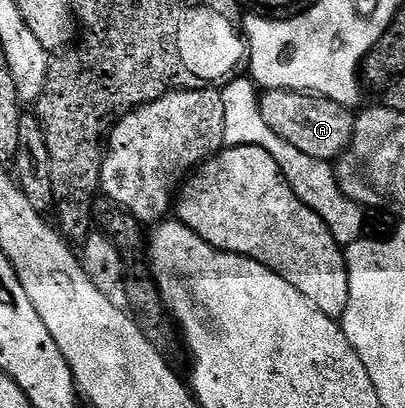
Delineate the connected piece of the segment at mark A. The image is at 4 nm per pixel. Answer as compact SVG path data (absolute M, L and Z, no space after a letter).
M264 90L258 96L258 101L265 125L269 125L269 129L277 133L281 141L289 141L293 149L301 149L301 153L309 153L309 157L335 161L349 145L355 128L355 115L348 108L337 105L322 95L306 91Z

